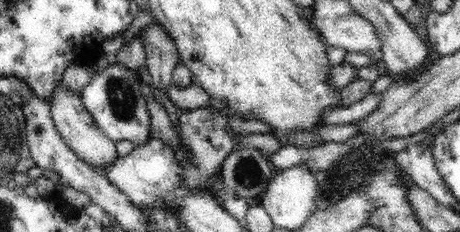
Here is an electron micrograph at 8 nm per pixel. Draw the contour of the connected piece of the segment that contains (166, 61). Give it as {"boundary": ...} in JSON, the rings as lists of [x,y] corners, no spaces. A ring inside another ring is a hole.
{"boundary":[[[153,21],[148,27],[140,30],[137,35],[143,39],[143,48],[146,54],[145,67],[153,79],[154,88],[166,96],[171,86],[171,74],[175,64],[180,62],[176,44],[163,30],[163,27]]]}

